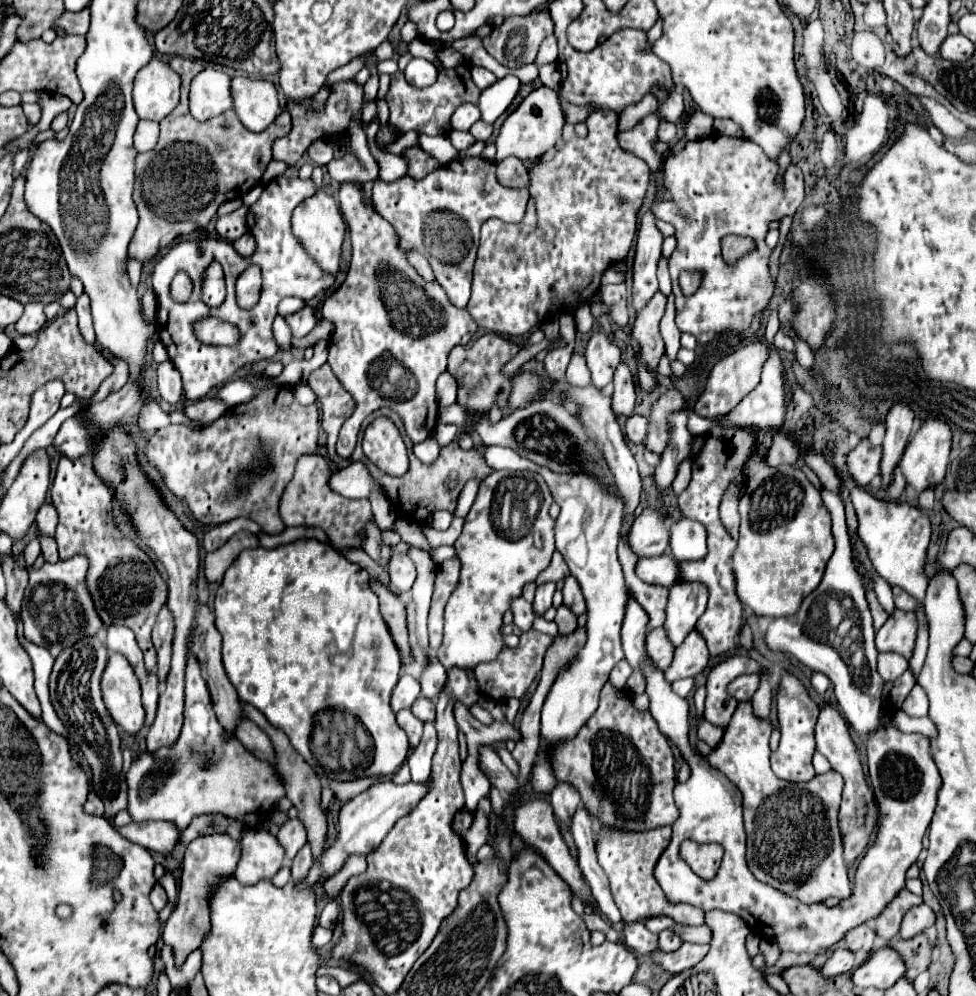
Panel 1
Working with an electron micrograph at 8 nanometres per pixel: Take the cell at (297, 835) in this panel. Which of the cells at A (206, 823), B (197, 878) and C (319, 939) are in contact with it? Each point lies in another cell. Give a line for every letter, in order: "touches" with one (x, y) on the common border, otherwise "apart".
A: apart
B: apart
C: apart

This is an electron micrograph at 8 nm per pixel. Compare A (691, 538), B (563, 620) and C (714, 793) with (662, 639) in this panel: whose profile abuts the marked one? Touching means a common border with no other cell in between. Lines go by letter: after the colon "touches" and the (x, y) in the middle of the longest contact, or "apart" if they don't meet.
A: apart
B: apart
C: touches (648, 654)

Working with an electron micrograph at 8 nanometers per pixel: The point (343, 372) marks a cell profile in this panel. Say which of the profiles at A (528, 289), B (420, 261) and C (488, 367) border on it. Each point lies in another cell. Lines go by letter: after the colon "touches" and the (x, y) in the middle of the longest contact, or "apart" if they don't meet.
A: touches (473, 319)
B: touches (415, 269)
C: touches (449, 353)

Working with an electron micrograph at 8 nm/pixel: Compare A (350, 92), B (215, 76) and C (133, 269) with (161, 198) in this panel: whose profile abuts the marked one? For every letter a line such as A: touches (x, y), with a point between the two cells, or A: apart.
A: touches (282, 136)
B: touches (189, 105)
C: touches (137, 260)

